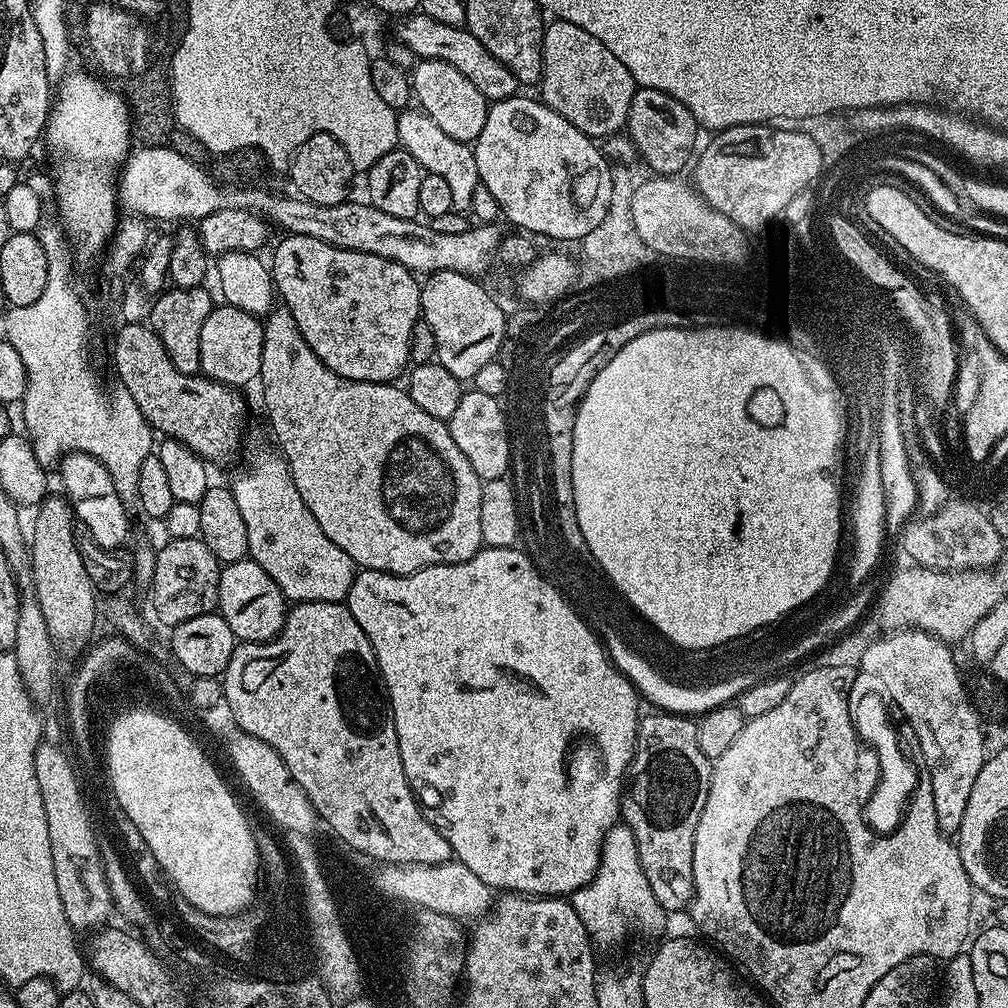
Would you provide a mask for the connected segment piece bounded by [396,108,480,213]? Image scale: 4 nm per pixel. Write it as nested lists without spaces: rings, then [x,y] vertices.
[[[418,108],[403,109],[396,117],[398,128],[397,143],[411,154],[424,172],[437,174],[445,179],[450,189],[452,207],[460,213],[470,210],[470,199],[477,184],[480,183],[477,158],[469,143],[458,141],[438,127],[429,116]]]

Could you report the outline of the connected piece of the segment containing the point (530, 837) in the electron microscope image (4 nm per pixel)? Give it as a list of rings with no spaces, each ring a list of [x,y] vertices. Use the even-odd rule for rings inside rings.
[[[484,552],[483,555],[478,557],[471,556],[466,562],[426,566],[408,576],[395,576],[389,572],[360,570],[357,571],[356,576],[352,579],[346,603],[354,622],[358,622],[358,626],[362,626],[362,634],[366,634],[366,638],[372,647],[372,653],[376,659],[374,667],[379,679],[382,681],[383,691],[386,693],[386,704],[390,709],[392,725],[398,738],[398,754],[402,758],[402,766],[408,778],[408,783],[412,785],[412,794],[416,797],[417,804],[426,813],[428,821],[438,830],[438,834],[442,834],[442,838],[446,838],[446,842],[450,842],[453,857],[459,860],[462,866],[466,866],[466,870],[474,870],[474,874],[478,874],[478,878],[482,878],[482,882],[488,885],[490,889],[497,890],[497,888],[501,888],[499,891],[504,894],[564,898],[588,884],[592,880],[592,875],[600,862],[600,846],[604,840],[604,835],[612,829],[613,824],[617,823],[620,815],[622,781],[628,771],[628,764],[632,760],[632,749],[636,747],[636,725],[638,723],[638,711],[636,712],[638,693],[632,687],[631,682],[609,660],[601,637],[599,635],[590,636],[585,631],[584,625],[580,624],[572,612],[569,612],[568,608],[565,608],[564,604],[561,603],[560,598],[556,596],[552,588],[549,588],[548,584],[541,583],[536,574],[533,573],[532,568],[527,564],[527,560],[520,555],[516,555],[516,552]]]

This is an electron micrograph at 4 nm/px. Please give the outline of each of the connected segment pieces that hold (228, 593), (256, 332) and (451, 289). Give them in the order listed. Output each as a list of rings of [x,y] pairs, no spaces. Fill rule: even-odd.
[[[250,558],[221,567],[220,574],[216,577],[214,604],[226,626],[230,626],[240,642],[273,640],[280,632],[286,615],[286,601],[279,586],[272,581],[270,574],[262,570],[262,566],[258,566],[258,562]]]
[[[213,307],[202,322],[202,334],[198,338],[199,371],[219,384],[241,386],[257,379],[262,366],[262,338],[264,325],[257,317],[237,308]]]
[[[442,270],[425,275],[420,286],[420,311],[423,320],[434,334],[435,359],[462,382],[471,381],[472,376],[478,374],[482,366],[486,366],[486,362],[497,359],[500,354],[500,344],[504,340],[506,312],[504,316],[499,302],[480,283],[479,279],[466,274],[458,274],[454,270]]]

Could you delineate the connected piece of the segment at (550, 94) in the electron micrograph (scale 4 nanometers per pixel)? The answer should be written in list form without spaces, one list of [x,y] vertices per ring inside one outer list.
[[[553,19],[545,23],[538,96],[547,108],[562,114],[566,122],[593,138],[617,135],[628,123],[630,102],[637,87],[630,70],[594,34],[586,34],[574,22]]]

